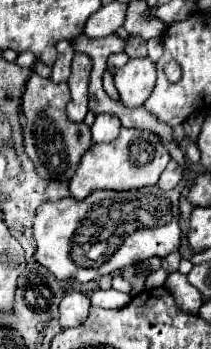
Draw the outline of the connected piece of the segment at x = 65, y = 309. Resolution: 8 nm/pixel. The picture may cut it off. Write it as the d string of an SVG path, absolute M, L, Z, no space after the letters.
M70 292L60 302L60 326L62 328L76 328L88 316L90 300L80 292Z

